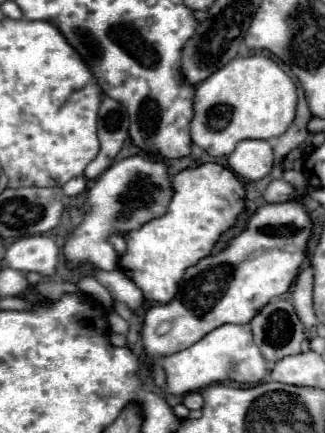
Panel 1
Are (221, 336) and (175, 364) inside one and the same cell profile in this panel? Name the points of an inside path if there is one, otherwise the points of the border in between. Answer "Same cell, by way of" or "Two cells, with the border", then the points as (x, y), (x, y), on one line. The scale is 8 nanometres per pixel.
Same cell, by way of (198, 365)

